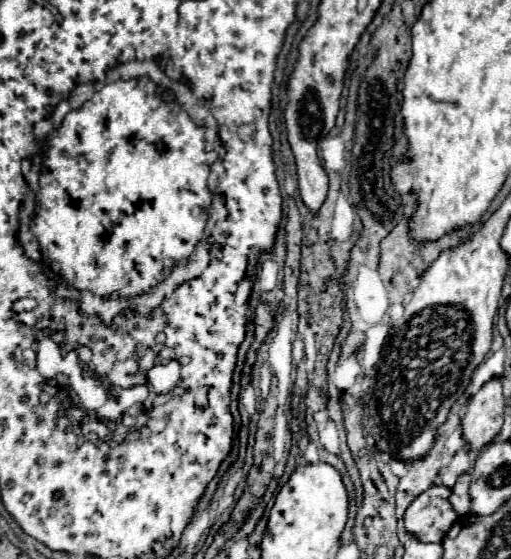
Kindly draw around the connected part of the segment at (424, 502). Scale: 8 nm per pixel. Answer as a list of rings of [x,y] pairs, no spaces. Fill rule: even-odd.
[[[431,486],[419,494],[405,512],[405,528],[423,542],[441,542],[457,520],[449,496],[451,488],[447,486]]]

